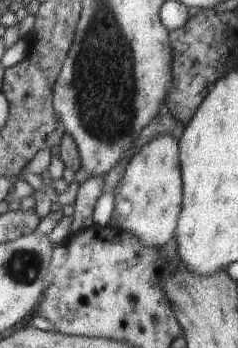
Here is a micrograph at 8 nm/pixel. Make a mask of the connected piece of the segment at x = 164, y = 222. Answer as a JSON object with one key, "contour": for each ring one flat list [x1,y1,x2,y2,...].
{"contour":[[169,134,155,136,128,161,121,181,114,188,113,219,123,231,135,235,139,243,156,248,171,242,183,203,178,140]]}

